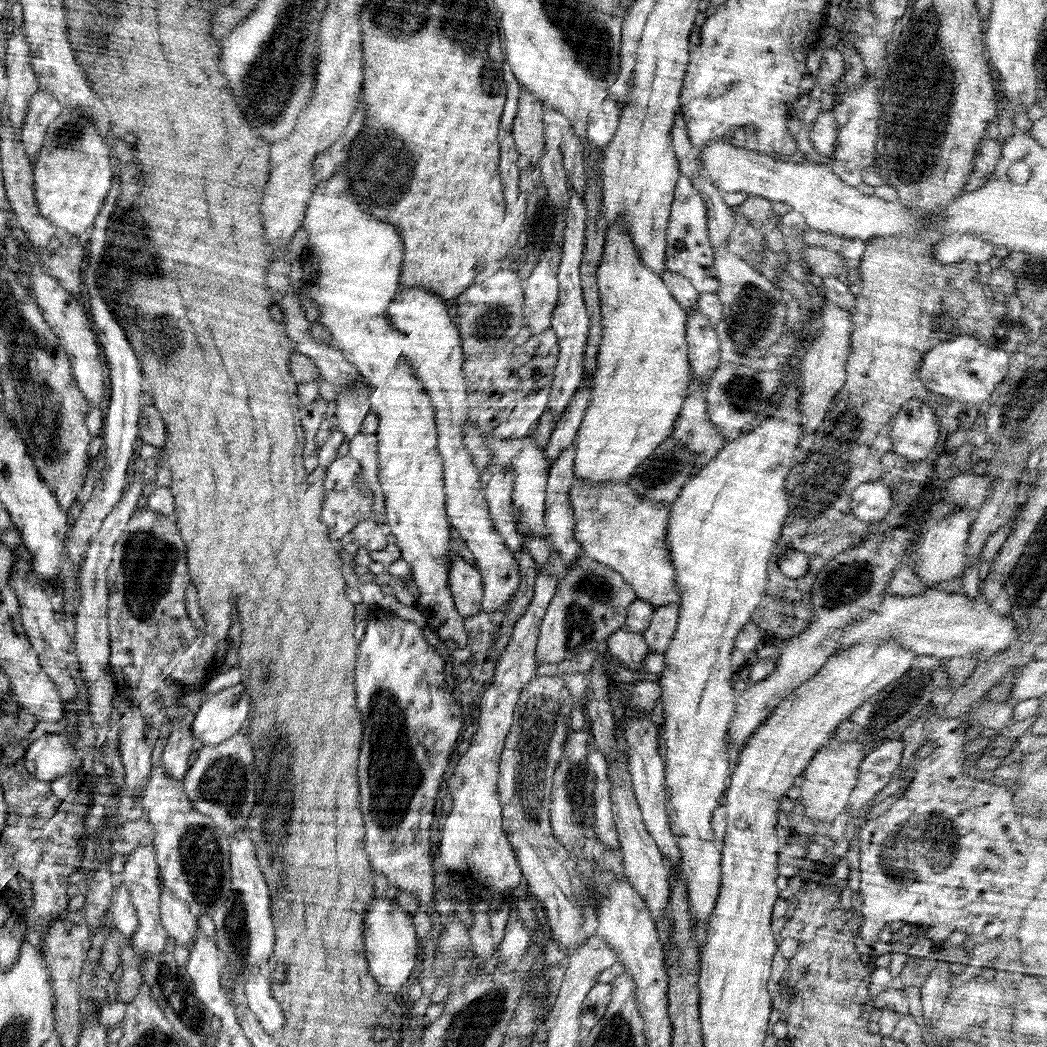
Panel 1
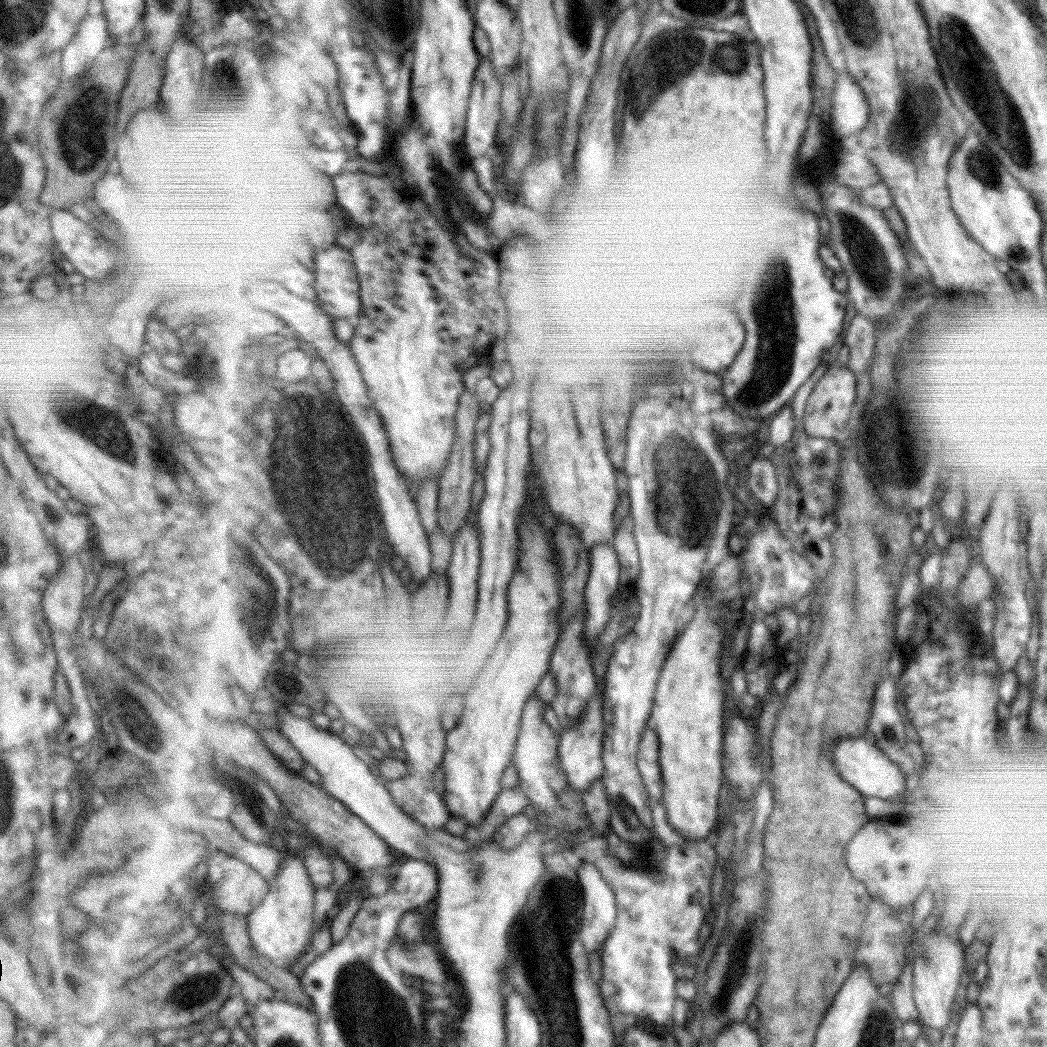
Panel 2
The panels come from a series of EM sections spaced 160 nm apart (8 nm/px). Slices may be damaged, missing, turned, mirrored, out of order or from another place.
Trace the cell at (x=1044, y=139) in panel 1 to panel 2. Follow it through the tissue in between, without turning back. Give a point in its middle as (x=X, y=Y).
(x=118, y=201)

